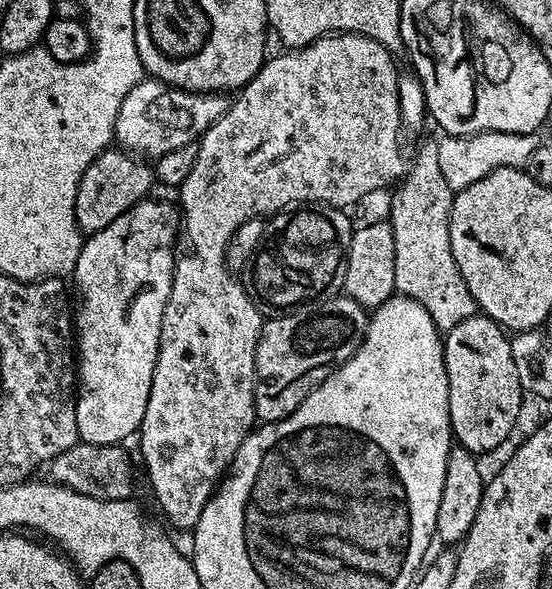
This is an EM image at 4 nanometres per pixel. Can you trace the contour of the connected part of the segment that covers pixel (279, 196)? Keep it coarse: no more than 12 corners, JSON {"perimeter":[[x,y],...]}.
{"perimeter":[[387,46],[263,61],[197,142],[140,438],[193,530],[256,425],[248,219],[408,172]]}

